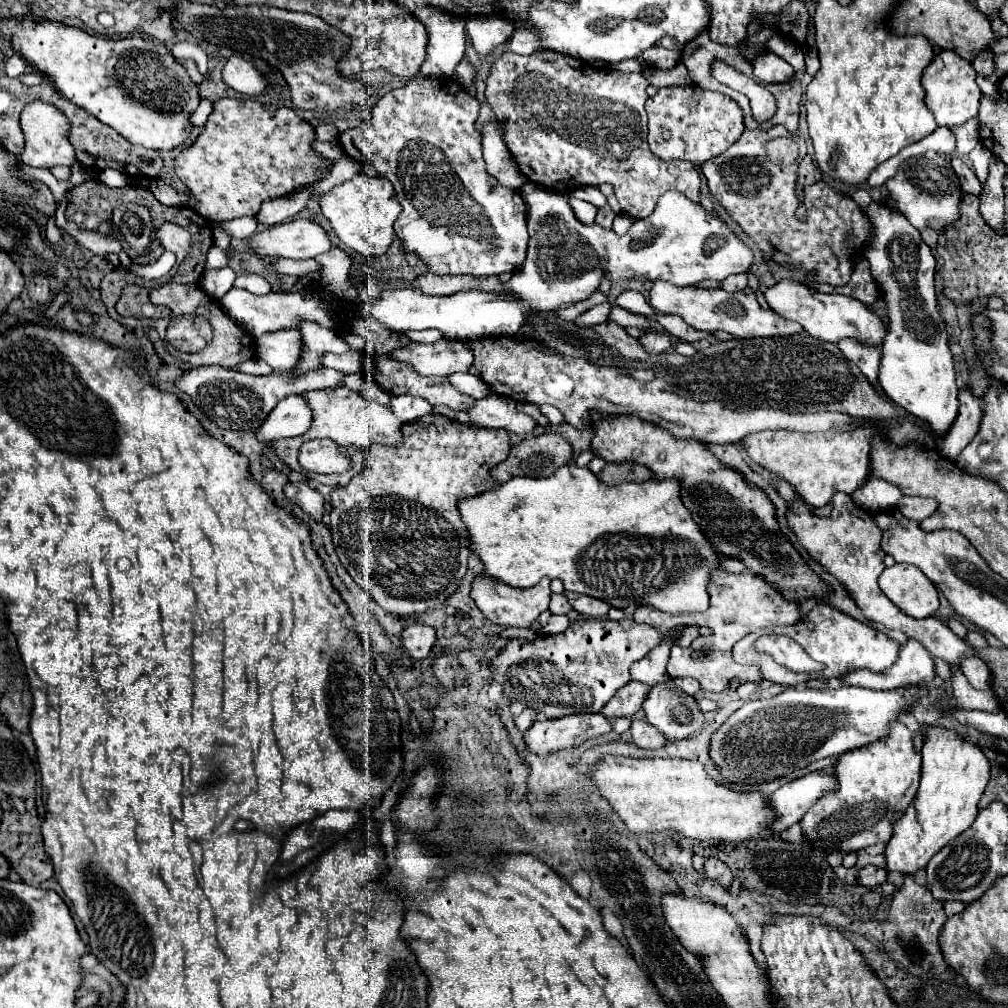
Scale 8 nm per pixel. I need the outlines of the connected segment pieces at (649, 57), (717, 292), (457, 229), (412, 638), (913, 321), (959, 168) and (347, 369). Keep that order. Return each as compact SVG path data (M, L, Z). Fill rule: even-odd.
M651 47L641 57L645 63L649 63L655 69L673 69L681 59L681 55L677 51L669 51L663 47Z
M653 283L649 293L649 305L663 315L683 317L691 327L699 331L727 331L733 337L743 339L793 335L803 331L799 323L779 319L779 315L775 315L773 311L763 309L751 287L745 287L743 291L737 293L729 293L725 289L697 289L697 287L675 287L671 283Z
M419 77L385 93L373 107L375 119L363 121L349 131L355 147L377 173L391 181L403 213L395 221L395 233L407 253L417 255L433 273L467 273L475 277L513 273L527 255L527 207L519 191L497 187L485 171L481 155L481 133L475 129L479 103L453 79Z
M411 623L403 631L403 647L411 659L425 659L435 643L435 629L425 623Z
M875 201L869 203L865 213L875 227L875 237L867 245L865 257L871 265L871 275L881 291L887 313L887 335L881 343L879 383L889 399L905 407L915 417L925 419L937 439L955 421L959 389L955 383L949 335L945 333L945 321L935 297L935 257L903 213Z
M953 159L953 161L957 161L957 163L955 163L955 165L951 165L951 167L953 167L953 171L955 171L955 173L957 173L957 177L959 177L959 185L961 185L963 193L979 195L983 185L979 183L979 179L977 179L975 171L973 171L971 167L963 165L963 163L961 163L961 159Z
M347 351L343 355L333 355L333 353L327 353L323 357L323 367L329 367L329 369L337 369L345 375L349 373L355 373L359 371L361 367L361 353L359 351Z

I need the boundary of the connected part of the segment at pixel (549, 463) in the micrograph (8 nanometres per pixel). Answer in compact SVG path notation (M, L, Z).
M543 433L527 437L515 445L509 457L491 469L497 483L505 483L513 477L549 477L559 467L567 465L573 457L571 443L559 433Z

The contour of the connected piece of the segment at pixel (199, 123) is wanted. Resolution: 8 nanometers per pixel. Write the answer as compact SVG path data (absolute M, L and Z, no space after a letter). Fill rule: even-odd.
M201 99L199 101L199 107L191 113L191 117L189 117L189 121L191 121L191 125L193 127L203 127L205 125L205 121L207 121L207 117L209 117L209 113L211 113L211 101L209 99Z

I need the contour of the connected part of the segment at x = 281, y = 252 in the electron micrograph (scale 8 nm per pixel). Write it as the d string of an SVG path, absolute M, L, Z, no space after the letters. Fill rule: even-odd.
M293 219L285 225L267 227L249 239L249 247L259 257L313 259L331 249L327 233L313 221Z

